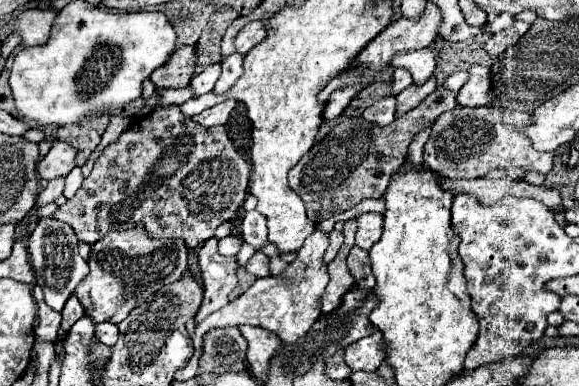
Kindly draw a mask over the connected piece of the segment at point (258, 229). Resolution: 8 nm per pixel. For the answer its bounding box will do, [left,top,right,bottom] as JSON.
[241,211,267,251]

